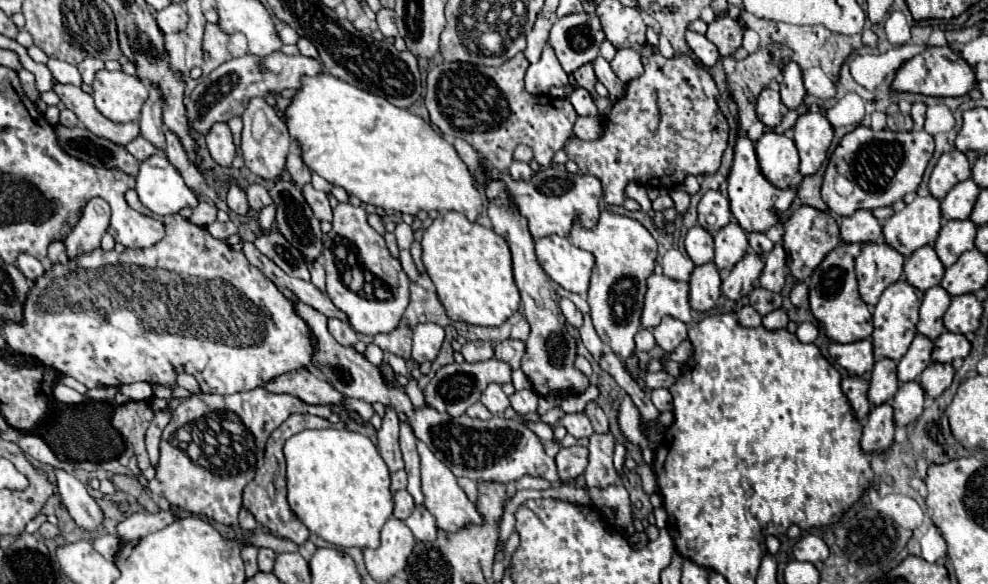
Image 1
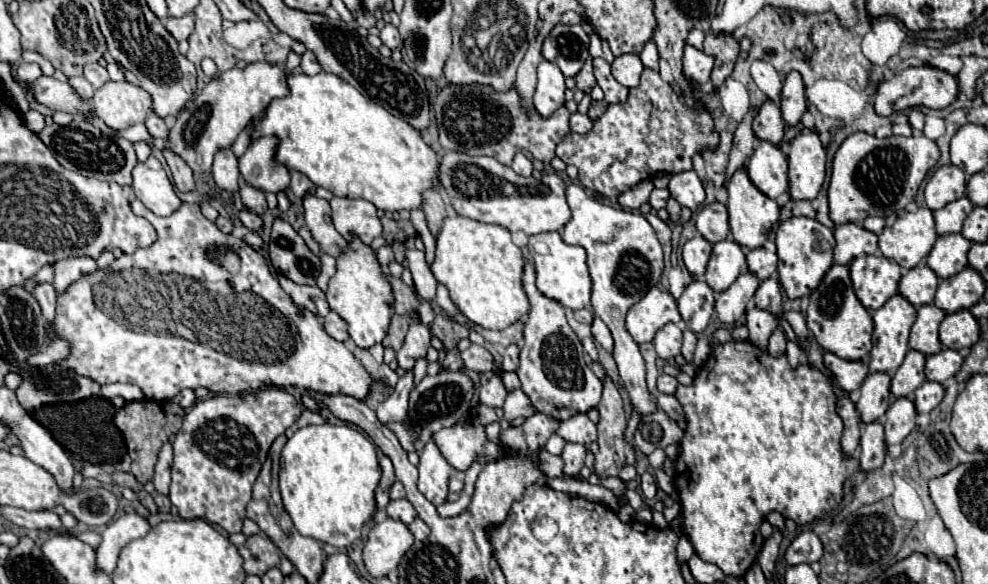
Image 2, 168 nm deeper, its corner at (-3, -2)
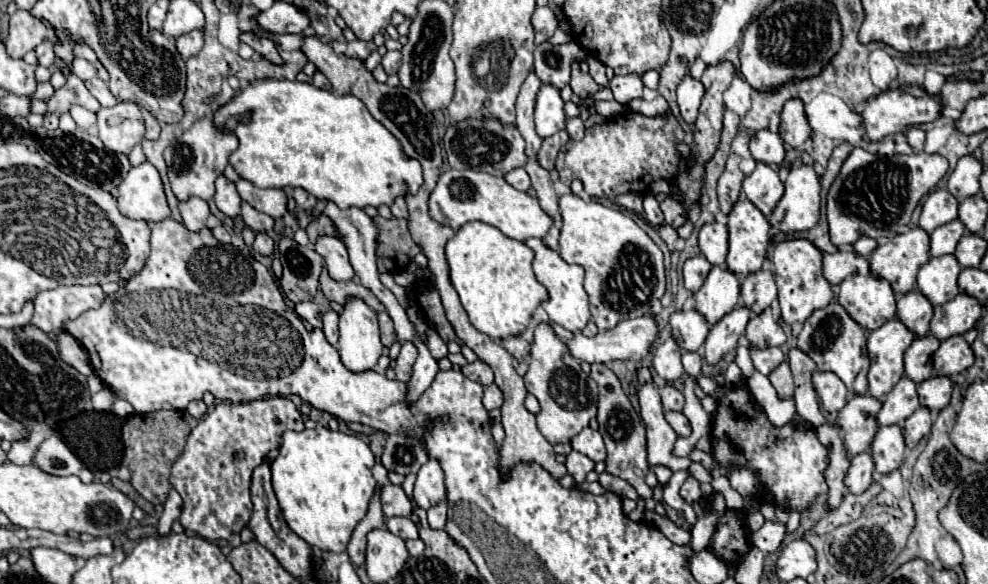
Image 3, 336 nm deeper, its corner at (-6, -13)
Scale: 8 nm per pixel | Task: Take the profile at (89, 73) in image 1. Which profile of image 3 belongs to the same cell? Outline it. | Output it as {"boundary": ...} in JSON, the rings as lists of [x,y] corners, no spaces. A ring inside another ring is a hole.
{"boundary":[[[98,76],[86,80],[84,84],[86,84],[88,92],[90,92],[90,94],[92,94],[92,96],[102,104],[102,106],[114,106],[114,104],[116,104],[116,98],[114,98],[112,92],[108,90],[108,84],[102,82]]]}

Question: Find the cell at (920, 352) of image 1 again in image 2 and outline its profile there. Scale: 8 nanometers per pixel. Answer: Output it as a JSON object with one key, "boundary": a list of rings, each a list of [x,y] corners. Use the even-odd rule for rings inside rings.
{"boundary":[[[909,351],[903,365],[891,379],[891,391],[895,397],[913,395],[913,391],[925,381],[925,355],[921,351]]]}

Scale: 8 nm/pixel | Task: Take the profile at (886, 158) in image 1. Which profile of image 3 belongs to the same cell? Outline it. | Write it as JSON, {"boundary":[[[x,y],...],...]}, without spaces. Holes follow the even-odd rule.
{"boundary":[[[854,148],[842,164],[840,174],[830,186],[826,200],[826,218],[830,226],[830,240],[834,246],[854,244],[860,236],[878,240],[896,232],[896,228],[910,222],[910,216],[924,194],[928,194],[938,180],[948,172],[948,160],[940,154],[910,154],[882,158],[862,148]]]}

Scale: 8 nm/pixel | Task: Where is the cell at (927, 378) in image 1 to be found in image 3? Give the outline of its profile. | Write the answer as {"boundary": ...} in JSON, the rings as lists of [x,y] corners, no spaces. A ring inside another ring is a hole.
{"boundary":[[[920,408],[916,410],[916,414],[912,414],[912,418],[908,418],[908,422],[904,422],[904,440],[906,440],[906,446],[908,448],[914,448],[918,446],[918,442],[930,434],[930,426],[932,426],[932,420],[930,420],[930,410],[928,408]]]}

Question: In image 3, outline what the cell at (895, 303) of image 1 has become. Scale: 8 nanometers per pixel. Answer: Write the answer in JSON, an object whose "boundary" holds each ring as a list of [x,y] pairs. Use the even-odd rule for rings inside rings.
{"boundary":[[[890,320],[882,328],[868,334],[868,394],[872,398],[884,400],[904,376],[904,352],[912,340],[914,334],[900,320]]]}

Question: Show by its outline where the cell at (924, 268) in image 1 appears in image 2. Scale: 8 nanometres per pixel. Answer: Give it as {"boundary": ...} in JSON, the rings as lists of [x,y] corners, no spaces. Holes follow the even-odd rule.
{"boundary":[[[921,263],[903,273],[899,281],[899,291],[913,305],[927,305],[933,303],[937,285],[939,285],[937,275],[933,275],[933,271],[929,271],[929,267]]]}

